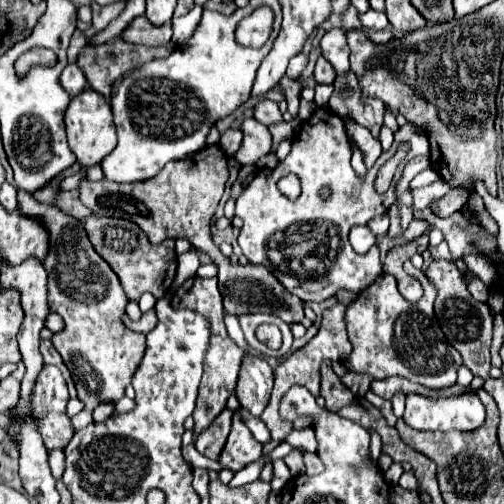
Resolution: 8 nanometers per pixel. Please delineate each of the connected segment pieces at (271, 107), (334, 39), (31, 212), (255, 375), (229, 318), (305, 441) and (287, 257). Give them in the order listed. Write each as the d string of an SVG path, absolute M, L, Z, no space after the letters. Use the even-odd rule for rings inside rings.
M261 100L257 106L255 106L255 118L265 124L265 126L271 126L271 124L277 124L277 122L283 122L283 116L281 116L281 110L275 102L271 100Z
M333 28L323 36L321 52L331 62L337 76L345 76L351 70L351 66L349 66L349 46L347 46L347 36L345 36L343 28Z
M17 188L17 206L23 216L41 222L49 232L49 254L45 258L45 270L49 274L49 302L51 310L65 320L65 330L53 336L53 346L71 370L79 400L85 402L83 412L73 418L73 426L79 430L93 422L91 412L97 404L115 402L123 396L125 386L131 384L133 372L143 358L145 336L127 330L121 322L119 316L125 312L127 296L123 294L121 282L113 274L111 266L89 242L83 222L55 206L37 202L21 188Z
M245 354L237 378L235 396L239 404L253 416L261 416L273 390L273 370L265 358Z
M225 312L225 326L227 326L229 336L231 336L239 346L243 346L243 348L245 348L245 352L247 352L247 350L249 350L249 346L247 346L245 338L243 338L243 330L241 330L239 320L237 320L237 316L235 316L235 314L227 314L227 312Z
M312 428L305 430L293 430L286 438L286 442L295 446L295 448L303 448L308 452L315 453L317 448L317 441Z
M317 108L313 116L301 124L287 158L279 162L275 170L259 170L255 180L237 198L237 216L243 218L243 228L237 242L243 254L251 264L267 266L275 278L303 302L323 302L341 288L359 294L371 282L375 282L383 270L379 248L371 248L365 256L359 256L349 244L349 230L357 224L367 224L377 214L387 212L387 208L395 202L395 186L405 164L421 154L429 154L427 138L417 134L413 124L405 124L395 134L391 150L379 156L365 178L359 178L349 164L351 146L343 118L327 108ZM403 142L409 144L409 152L397 166L389 192L381 196L375 190L377 170L397 152L397 146ZM287 174L295 174L301 180L303 192L297 200L289 200L277 188L279 178ZM325 184L331 186L331 196L327 200L319 196L319 188Z

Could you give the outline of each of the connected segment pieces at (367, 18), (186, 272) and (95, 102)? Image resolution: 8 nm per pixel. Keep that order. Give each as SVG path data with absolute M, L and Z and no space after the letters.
M367 10L365 14L359 14L359 20L365 28L373 28L373 30L383 30L389 24L385 12L377 12L377 10Z
M197 252L181 254L181 256L177 258L177 276L175 276L175 280L173 280L173 286L179 288L187 278L195 276L195 270L199 268L199 264L201 264L201 262L199 262Z
M83 90L75 98L71 98L69 108L65 112L65 128L67 128L67 142L71 152L77 156L77 162L85 168L99 164L115 146L115 124L109 100L93 90Z

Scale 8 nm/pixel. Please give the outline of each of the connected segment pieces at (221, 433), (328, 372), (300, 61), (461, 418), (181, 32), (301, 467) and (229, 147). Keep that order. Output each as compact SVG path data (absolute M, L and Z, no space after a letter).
M223 410L215 420L213 424L203 432L199 434L197 442L195 442L195 448L207 456L207 458L219 458L225 442L227 442L227 436L229 436L229 430L231 430L231 410Z
M323 362L321 396L325 398L325 410L329 412L337 412L339 408L351 404L351 400L355 398L351 390L341 382L341 378L331 370L331 362Z
M297 54L297 56L289 62L289 66L287 66L287 76L289 76L289 78L299 78L305 66L307 66L307 56L305 56L305 54Z
M409 394L403 420L421 431L475 430L485 422L485 406L477 394L463 394L463 398L439 398L439 402Z
M195 6L187 16L181 16L181 18L173 18L171 24L173 24L173 36L171 36L171 42L175 46L179 46L179 42L187 42L187 38L191 38L191 34L195 32L195 26L199 24L199 14L201 14L201 6Z
M289 454L289 456L285 456L285 462L287 462L293 478L297 478L299 474L305 474L305 464L303 464L301 454Z
M229 128L225 134L221 134L219 146L225 153L235 153L243 139L243 132L239 128Z

